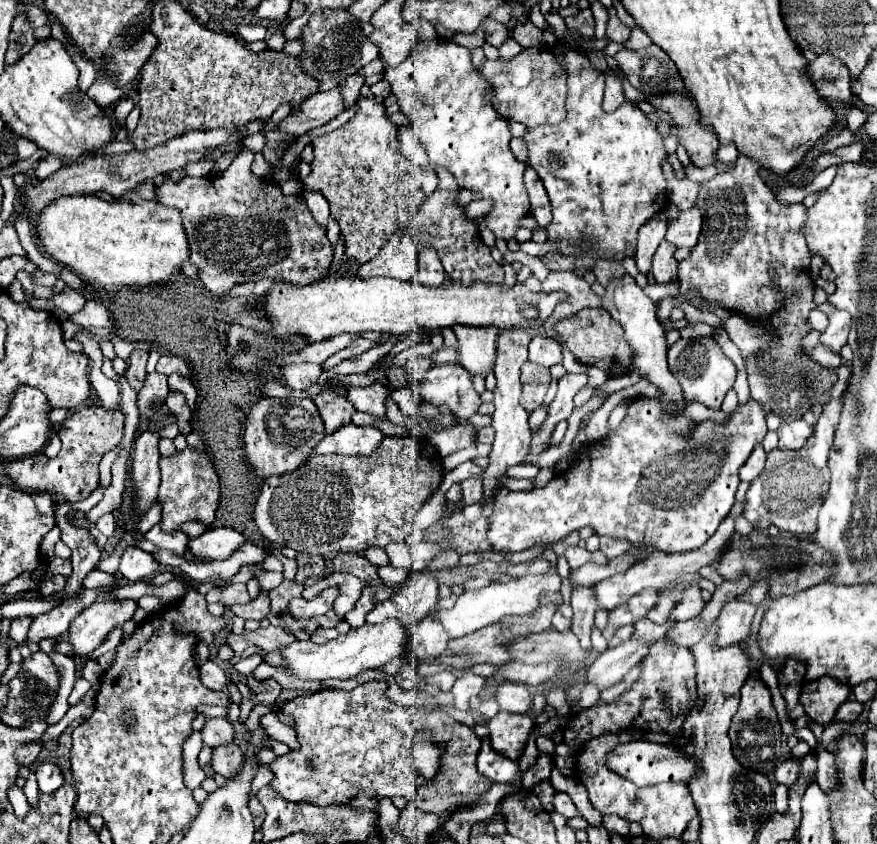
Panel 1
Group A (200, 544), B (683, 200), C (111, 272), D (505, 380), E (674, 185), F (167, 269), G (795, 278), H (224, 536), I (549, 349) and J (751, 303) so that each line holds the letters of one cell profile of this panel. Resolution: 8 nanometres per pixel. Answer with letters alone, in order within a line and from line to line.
A H
B E
C F
D
G J
I

